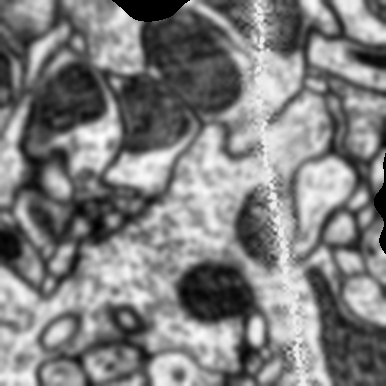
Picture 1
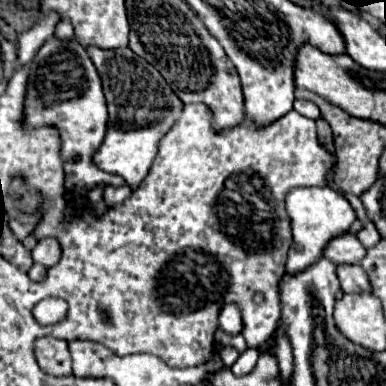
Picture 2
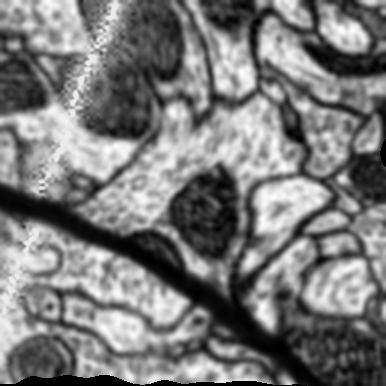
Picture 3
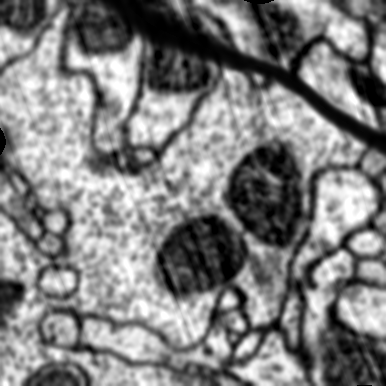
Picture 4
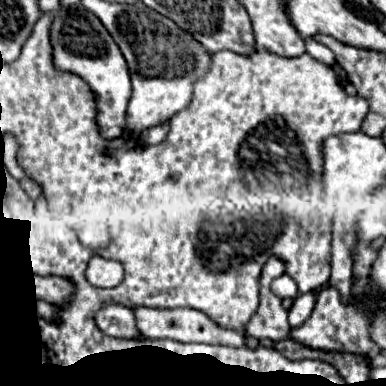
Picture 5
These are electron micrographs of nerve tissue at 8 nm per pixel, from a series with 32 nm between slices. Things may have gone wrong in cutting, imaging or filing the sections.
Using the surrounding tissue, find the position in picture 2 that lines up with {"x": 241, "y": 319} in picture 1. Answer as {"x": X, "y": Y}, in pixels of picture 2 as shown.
{"x": 217, "y": 309}

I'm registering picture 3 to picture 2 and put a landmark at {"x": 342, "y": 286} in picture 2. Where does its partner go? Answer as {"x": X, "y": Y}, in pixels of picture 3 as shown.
{"x": 319, "y": 254}

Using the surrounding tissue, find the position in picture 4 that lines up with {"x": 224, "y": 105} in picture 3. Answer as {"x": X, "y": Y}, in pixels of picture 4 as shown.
{"x": 281, "y": 91}

